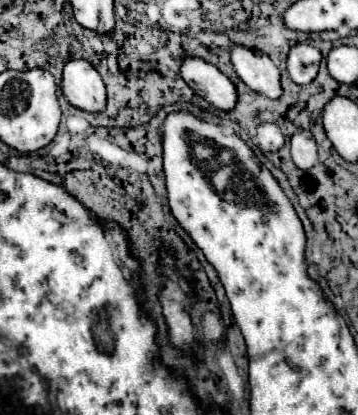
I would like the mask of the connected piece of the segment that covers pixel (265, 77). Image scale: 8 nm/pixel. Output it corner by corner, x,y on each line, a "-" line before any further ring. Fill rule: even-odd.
231,44
231,64
237,76
255,92
267,98
281,96
279,68
263,52
243,48
241,44

